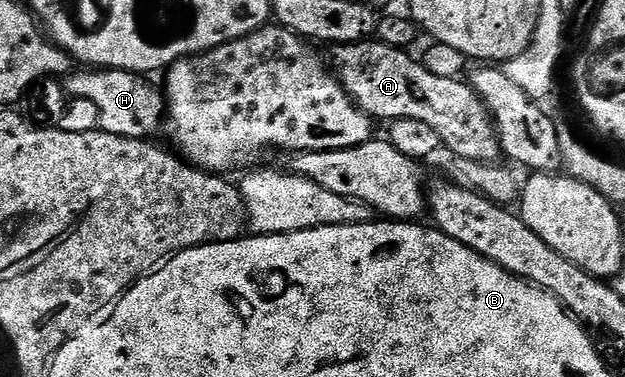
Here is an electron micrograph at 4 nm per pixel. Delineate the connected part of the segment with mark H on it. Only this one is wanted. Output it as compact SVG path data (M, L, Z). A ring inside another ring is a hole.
M80 68L67 75L63 79L62 85L64 93L69 98L81 98L90 100L98 107L98 120L100 129L114 136L123 138L139 138L141 140L155 139L155 134L162 130L162 123L166 118L166 94L163 89L151 86L147 77L131 74L125 70L105 70L103 68Z

